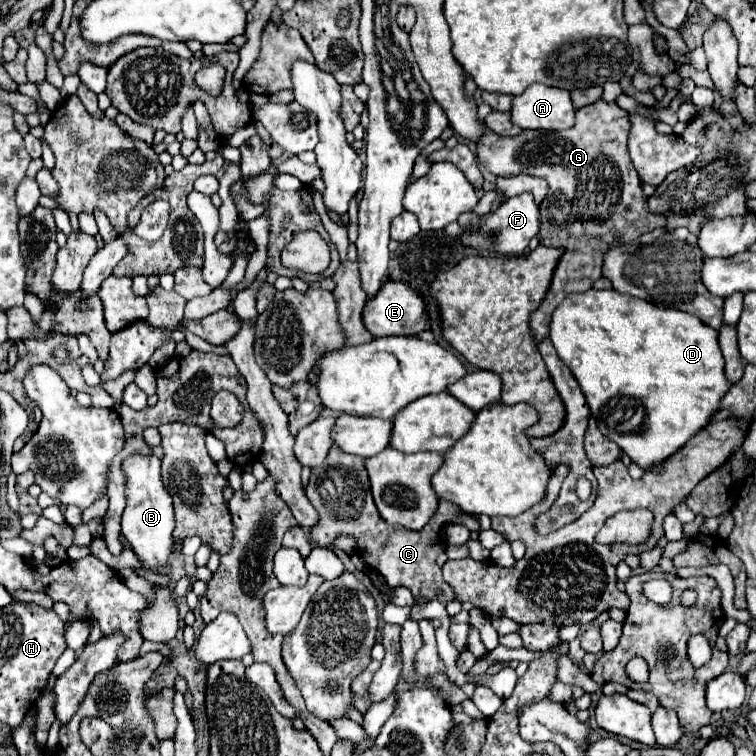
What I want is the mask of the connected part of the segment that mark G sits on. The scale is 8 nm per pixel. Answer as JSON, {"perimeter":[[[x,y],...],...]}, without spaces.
{"perimeter":[[[596,102],[576,112],[576,126],[560,132],[524,130],[520,136],[502,138],[486,130],[476,146],[484,168],[494,176],[532,174],[548,182],[550,190],[540,204],[540,244],[566,246],[554,272],[550,290],[530,318],[536,342],[548,336],[552,312],[572,292],[586,292],[602,276],[602,256],[612,242],[632,242],[642,234],[662,228],[666,218],[650,212],[642,192],[642,180],[632,164],[626,138],[630,130],[628,112],[616,102]]]}

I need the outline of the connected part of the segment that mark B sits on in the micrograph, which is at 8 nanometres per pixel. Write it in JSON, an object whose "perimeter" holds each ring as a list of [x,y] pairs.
{"perimeter":[[[130,454],[122,462],[124,470],[124,494],[126,494],[126,508],[122,514],[122,534],[132,544],[134,554],[144,564],[146,572],[158,572],[168,564],[168,556],[172,554],[174,540],[174,510],[172,510],[172,498],[166,492],[162,478],[160,478],[160,460],[150,454]]]}

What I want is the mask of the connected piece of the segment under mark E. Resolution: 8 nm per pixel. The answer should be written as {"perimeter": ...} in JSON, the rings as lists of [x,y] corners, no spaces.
{"perimeter":[[[388,280],[380,292],[376,294],[376,298],[368,300],[364,306],[364,326],[372,336],[396,336],[396,334],[404,334],[404,336],[416,336],[418,332],[426,330],[430,324],[424,322],[426,316],[426,304],[422,300],[422,296],[410,288],[406,282],[394,282]]]}

